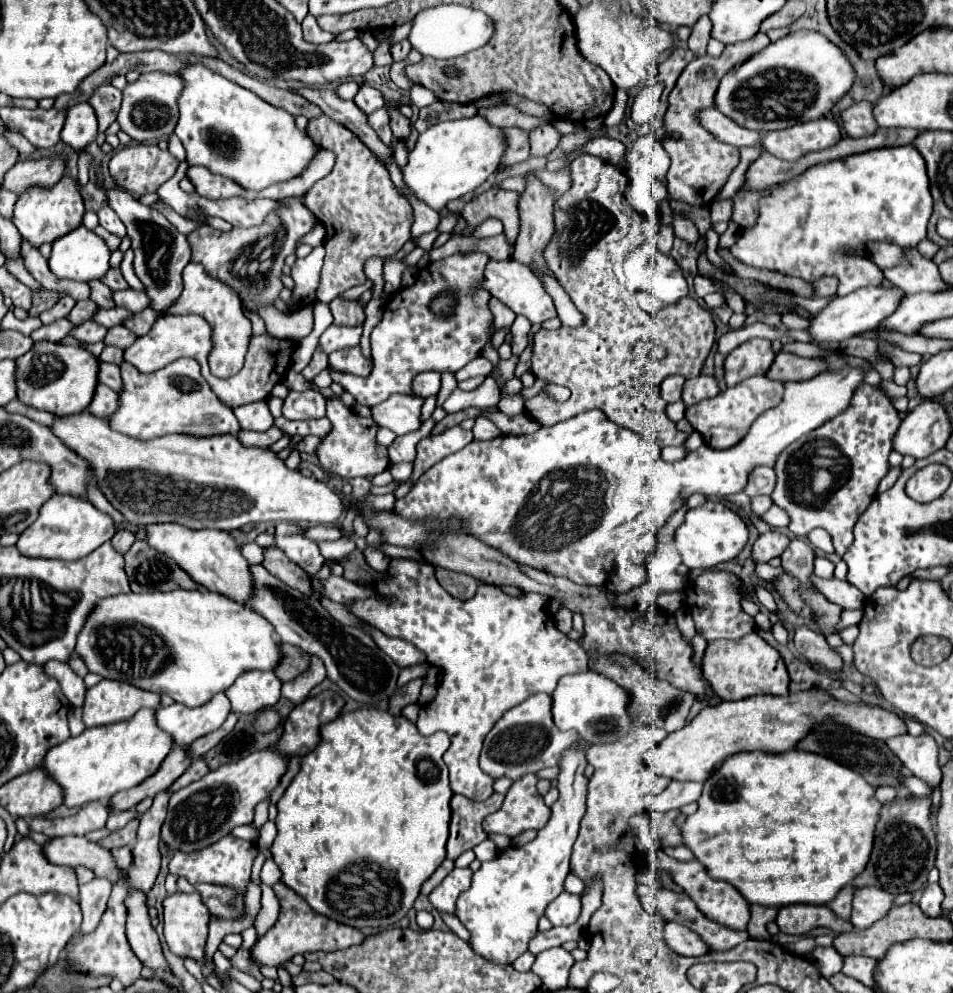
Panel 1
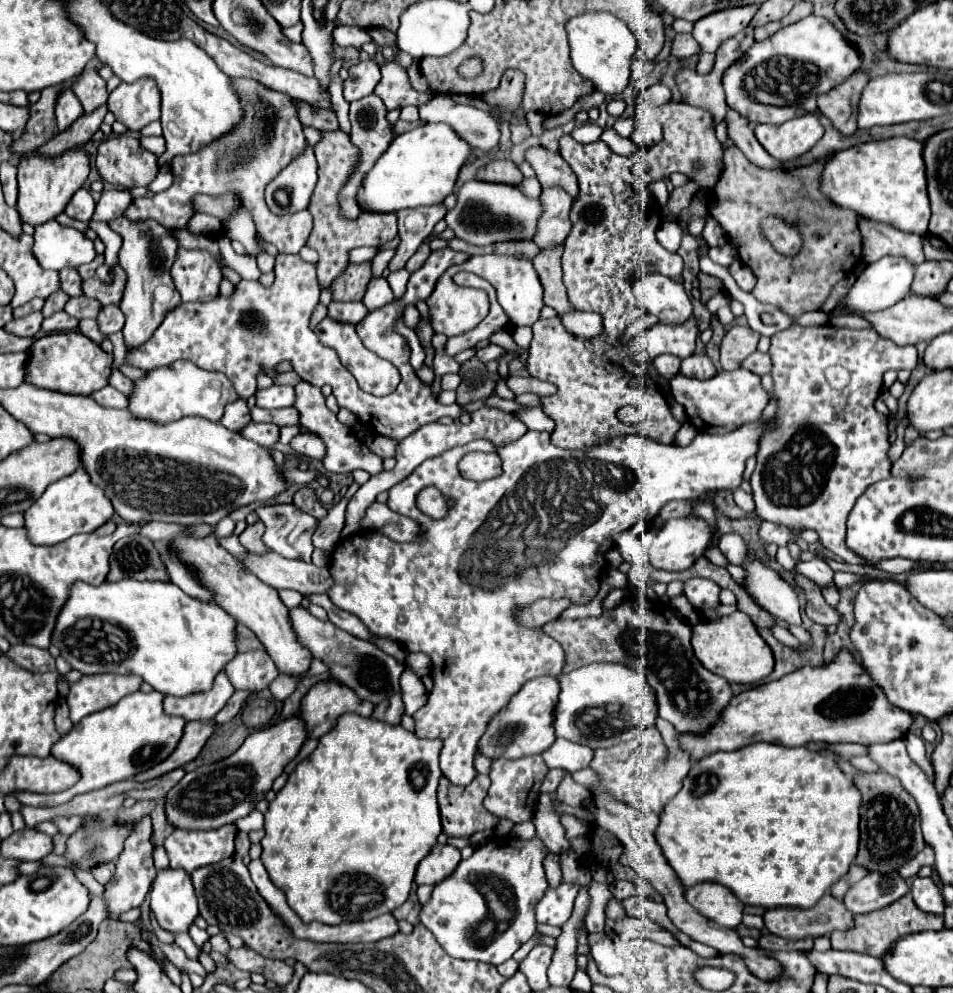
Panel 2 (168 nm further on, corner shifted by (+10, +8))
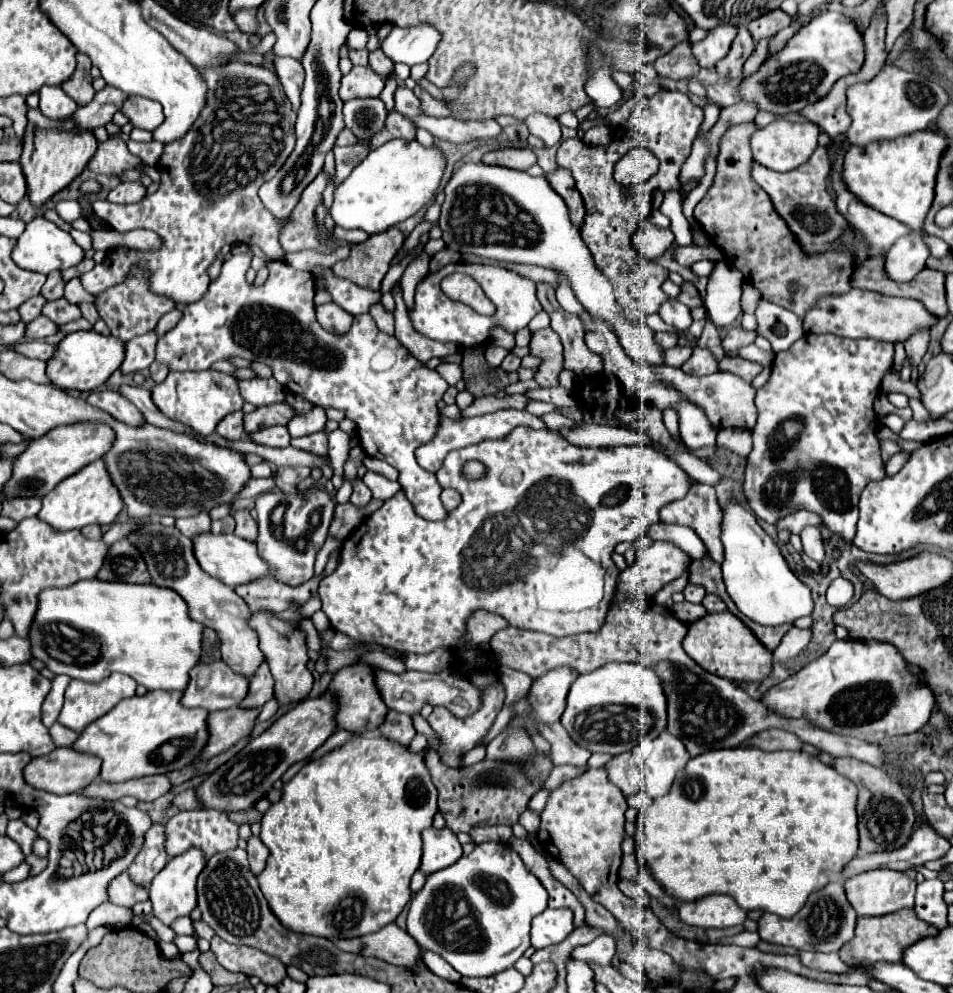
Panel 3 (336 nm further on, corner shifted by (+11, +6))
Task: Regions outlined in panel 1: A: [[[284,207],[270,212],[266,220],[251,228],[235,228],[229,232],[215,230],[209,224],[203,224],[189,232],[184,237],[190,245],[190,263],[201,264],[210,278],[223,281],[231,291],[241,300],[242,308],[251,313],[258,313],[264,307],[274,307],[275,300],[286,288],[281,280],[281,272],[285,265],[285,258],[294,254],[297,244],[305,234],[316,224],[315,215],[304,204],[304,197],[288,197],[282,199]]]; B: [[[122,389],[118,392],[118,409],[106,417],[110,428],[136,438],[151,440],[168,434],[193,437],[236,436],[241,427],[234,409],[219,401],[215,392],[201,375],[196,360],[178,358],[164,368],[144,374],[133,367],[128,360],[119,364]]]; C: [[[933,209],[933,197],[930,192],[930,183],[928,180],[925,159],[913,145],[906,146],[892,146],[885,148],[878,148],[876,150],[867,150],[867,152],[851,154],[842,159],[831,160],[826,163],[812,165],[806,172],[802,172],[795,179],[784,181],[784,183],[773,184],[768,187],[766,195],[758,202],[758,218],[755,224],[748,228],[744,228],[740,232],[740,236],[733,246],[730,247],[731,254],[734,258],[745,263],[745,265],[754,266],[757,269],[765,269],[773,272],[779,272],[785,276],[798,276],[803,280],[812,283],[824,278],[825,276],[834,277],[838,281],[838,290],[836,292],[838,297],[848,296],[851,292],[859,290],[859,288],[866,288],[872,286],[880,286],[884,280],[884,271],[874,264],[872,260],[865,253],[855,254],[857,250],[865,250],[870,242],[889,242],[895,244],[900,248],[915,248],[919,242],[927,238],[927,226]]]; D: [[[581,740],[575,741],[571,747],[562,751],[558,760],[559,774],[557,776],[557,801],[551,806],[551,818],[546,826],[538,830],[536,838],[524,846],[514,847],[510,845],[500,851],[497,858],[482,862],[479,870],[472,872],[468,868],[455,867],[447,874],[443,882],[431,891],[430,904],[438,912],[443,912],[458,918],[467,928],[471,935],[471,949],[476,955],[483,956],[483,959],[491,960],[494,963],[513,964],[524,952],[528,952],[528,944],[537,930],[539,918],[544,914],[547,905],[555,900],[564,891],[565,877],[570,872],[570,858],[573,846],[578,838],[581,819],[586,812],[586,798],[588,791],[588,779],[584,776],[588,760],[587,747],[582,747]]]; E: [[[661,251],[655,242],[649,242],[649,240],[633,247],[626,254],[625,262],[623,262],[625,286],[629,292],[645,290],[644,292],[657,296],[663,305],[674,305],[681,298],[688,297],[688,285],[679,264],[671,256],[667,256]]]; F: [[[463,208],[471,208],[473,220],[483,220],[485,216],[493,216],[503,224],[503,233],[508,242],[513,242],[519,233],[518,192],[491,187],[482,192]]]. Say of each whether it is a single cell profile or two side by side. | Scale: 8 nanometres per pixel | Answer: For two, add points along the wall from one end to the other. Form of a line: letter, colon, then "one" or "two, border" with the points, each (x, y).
A: one
B: one
C: one
D: two, border (474, 872), (471, 875), (470, 885), (456, 899), (456, 914)
E: one
F: one

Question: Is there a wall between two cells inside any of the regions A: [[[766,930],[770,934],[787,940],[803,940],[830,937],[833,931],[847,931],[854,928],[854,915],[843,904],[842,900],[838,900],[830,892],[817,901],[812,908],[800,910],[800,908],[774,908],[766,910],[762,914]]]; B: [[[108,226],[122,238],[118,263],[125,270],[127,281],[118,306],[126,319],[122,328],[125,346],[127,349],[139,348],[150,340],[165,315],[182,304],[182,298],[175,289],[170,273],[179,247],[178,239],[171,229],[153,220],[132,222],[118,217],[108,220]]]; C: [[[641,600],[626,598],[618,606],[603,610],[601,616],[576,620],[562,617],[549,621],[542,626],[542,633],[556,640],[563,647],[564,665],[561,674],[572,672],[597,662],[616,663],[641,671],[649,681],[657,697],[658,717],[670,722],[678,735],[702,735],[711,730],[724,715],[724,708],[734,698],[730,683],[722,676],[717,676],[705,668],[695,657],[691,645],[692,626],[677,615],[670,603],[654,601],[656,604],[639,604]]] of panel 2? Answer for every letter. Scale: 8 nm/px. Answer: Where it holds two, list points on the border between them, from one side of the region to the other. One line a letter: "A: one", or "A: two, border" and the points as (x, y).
A: one
B: one
C: one

